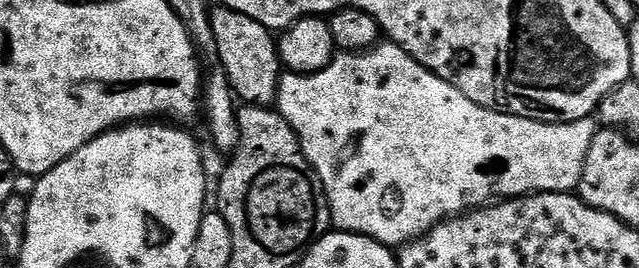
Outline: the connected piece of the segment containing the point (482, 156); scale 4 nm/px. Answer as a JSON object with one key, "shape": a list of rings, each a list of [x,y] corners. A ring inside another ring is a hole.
{"shape":[[[388,40],[364,51],[341,52],[333,59],[333,63],[317,74],[295,74],[285,72],[281,75],[281,87],[277,89],[276,109],[291,124],[291,128],[301,140],[301,151],[305,159],[313,165],[313,171],[325,189],[329,207],[333,213],[333,226],[346,234],[362,234],[381,242],[390,248],[400,248],[406,242],[420,238],[428,230],[434,230],[446,218],[458,217],[470,210],[484,207],[490,200],[508,200],[535,194],[559,194],[573,192],[580,187],[583,164],[587,160],[587,152],[591,148],[591,140],[597,135],[598,123],[592,117],[578,122],[536,122],[530,118],[518,118],[515,114],[503,114],[499,110],[488,110],[475,100],[463,96],[459,88],[455,88],[439,75],[432,74],[426,66],[420,66],[403,48]],[[394,190],[401,199],[397,202],[397,211],[392,214],[385,207],[389,193]]]}

